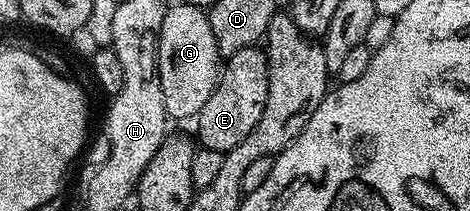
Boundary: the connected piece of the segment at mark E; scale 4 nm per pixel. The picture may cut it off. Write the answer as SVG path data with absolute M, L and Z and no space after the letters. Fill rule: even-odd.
M262 39L246 43L240 51L223 60L218 85L204 107L200 107L194 125L201 148L225 155L240 143L240 139L244 139L244 135L248 135L248 131L252 131L252 127L256 127L256 119L260 119L260 111L264 111L266 102L269 62L270 45Z

